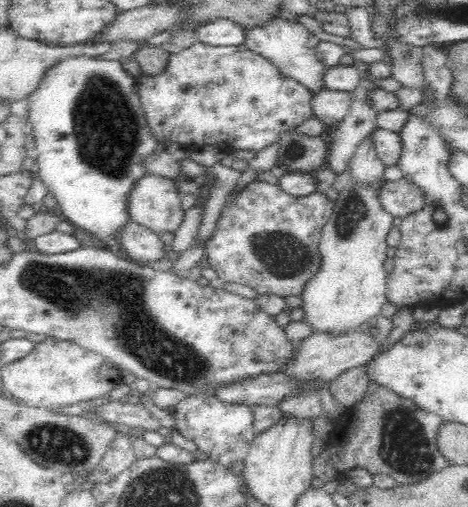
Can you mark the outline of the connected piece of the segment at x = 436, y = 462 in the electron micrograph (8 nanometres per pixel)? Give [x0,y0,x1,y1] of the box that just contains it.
[312,382,451,485]

